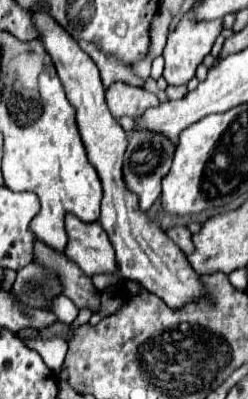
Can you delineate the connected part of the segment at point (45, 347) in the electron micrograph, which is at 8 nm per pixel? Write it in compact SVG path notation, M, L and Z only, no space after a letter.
M55 335L55 337L49 337L49 339L41 339L41 337L35 337L33 339L27 339L23 337L23 343L27 343L29 349L37 349L37 353L41 355L41 359L51 367L51 371L59 373L59 367L63 365L65 361L65 351L67 351L67 341L69 337L65 335Z

